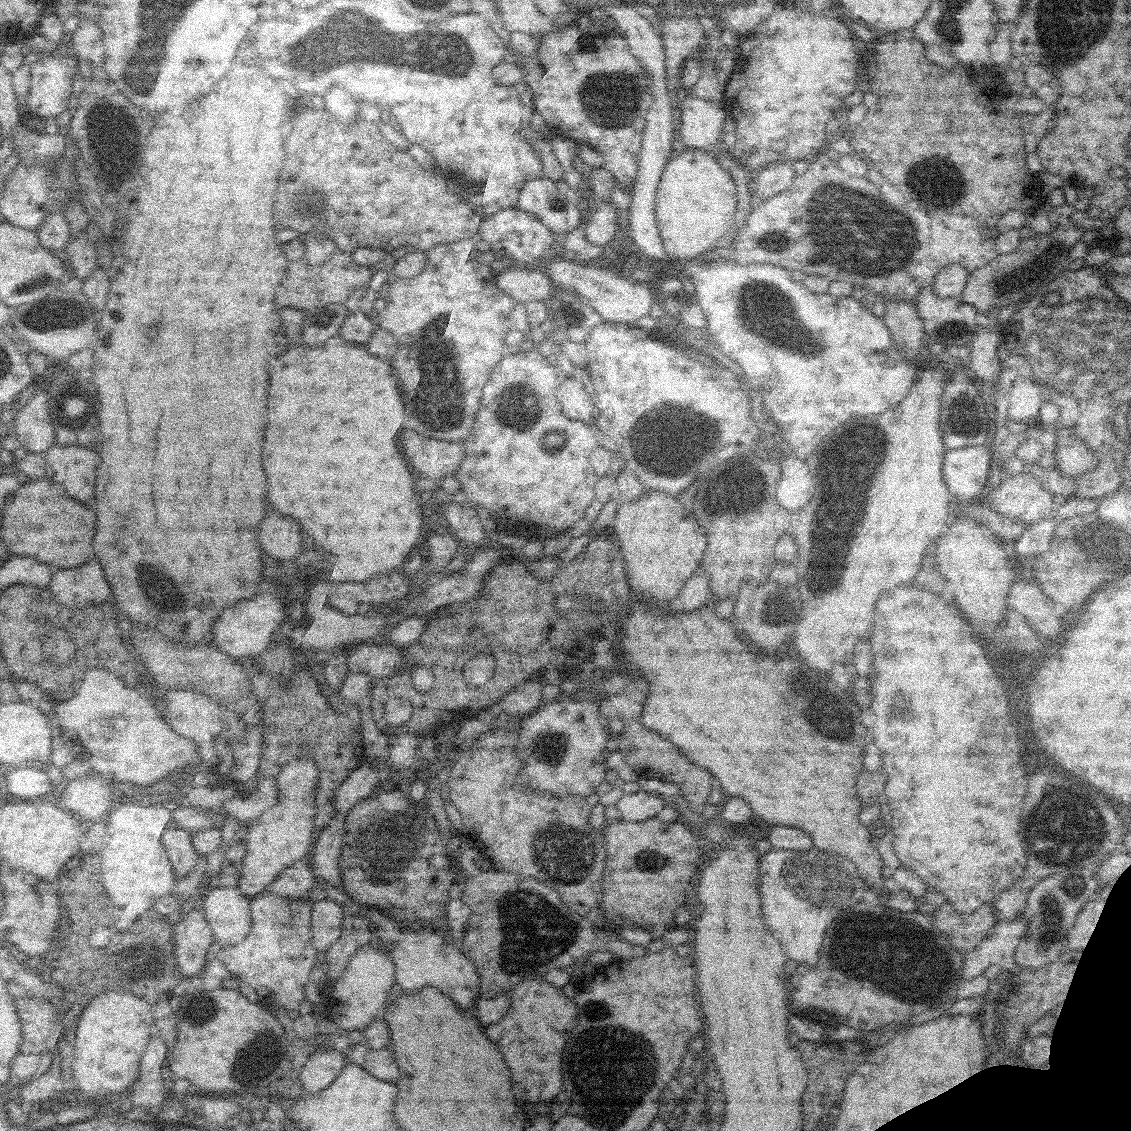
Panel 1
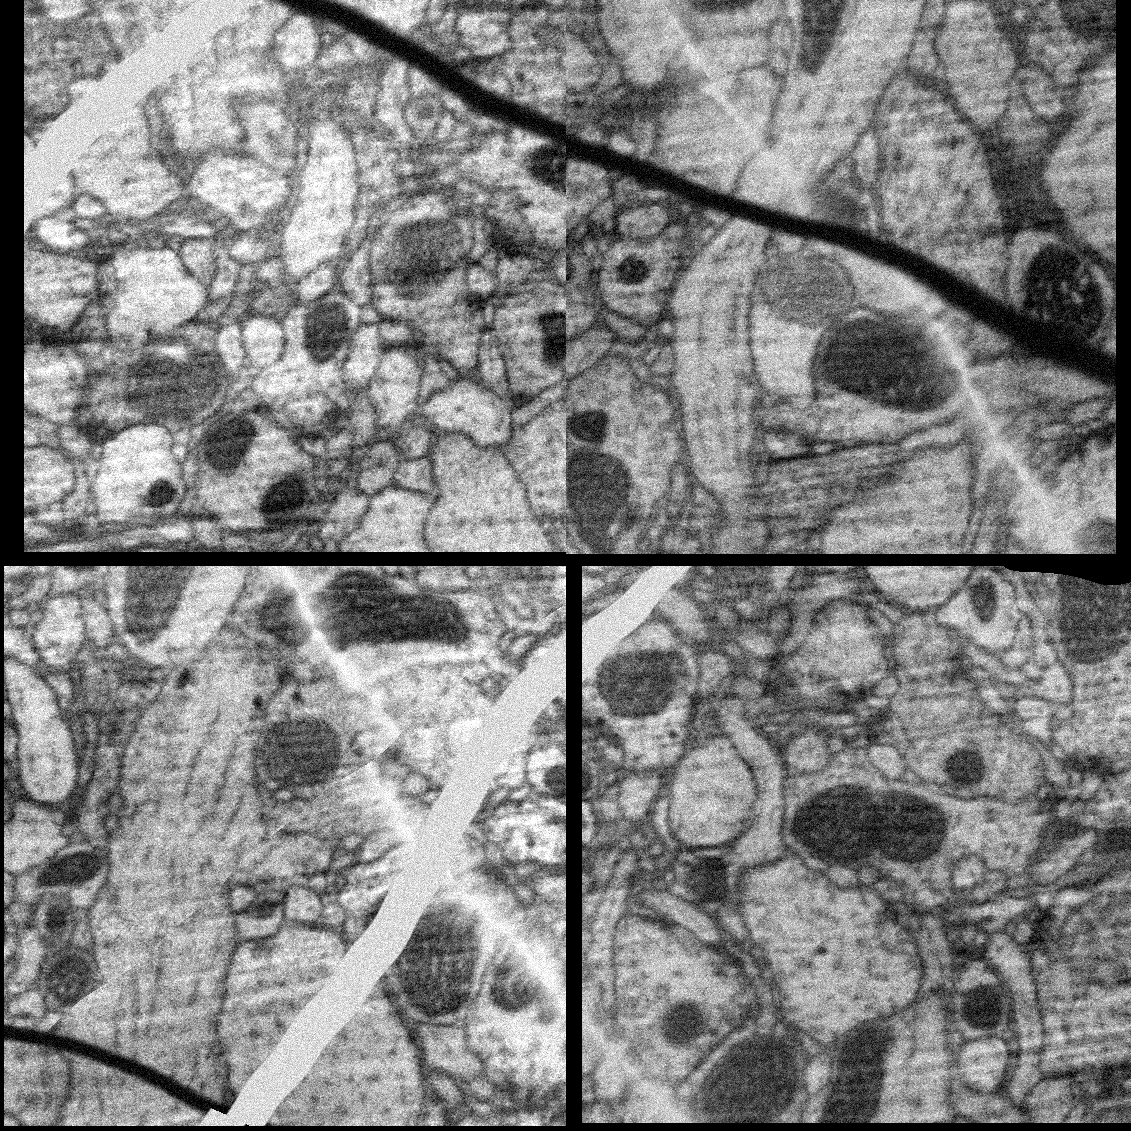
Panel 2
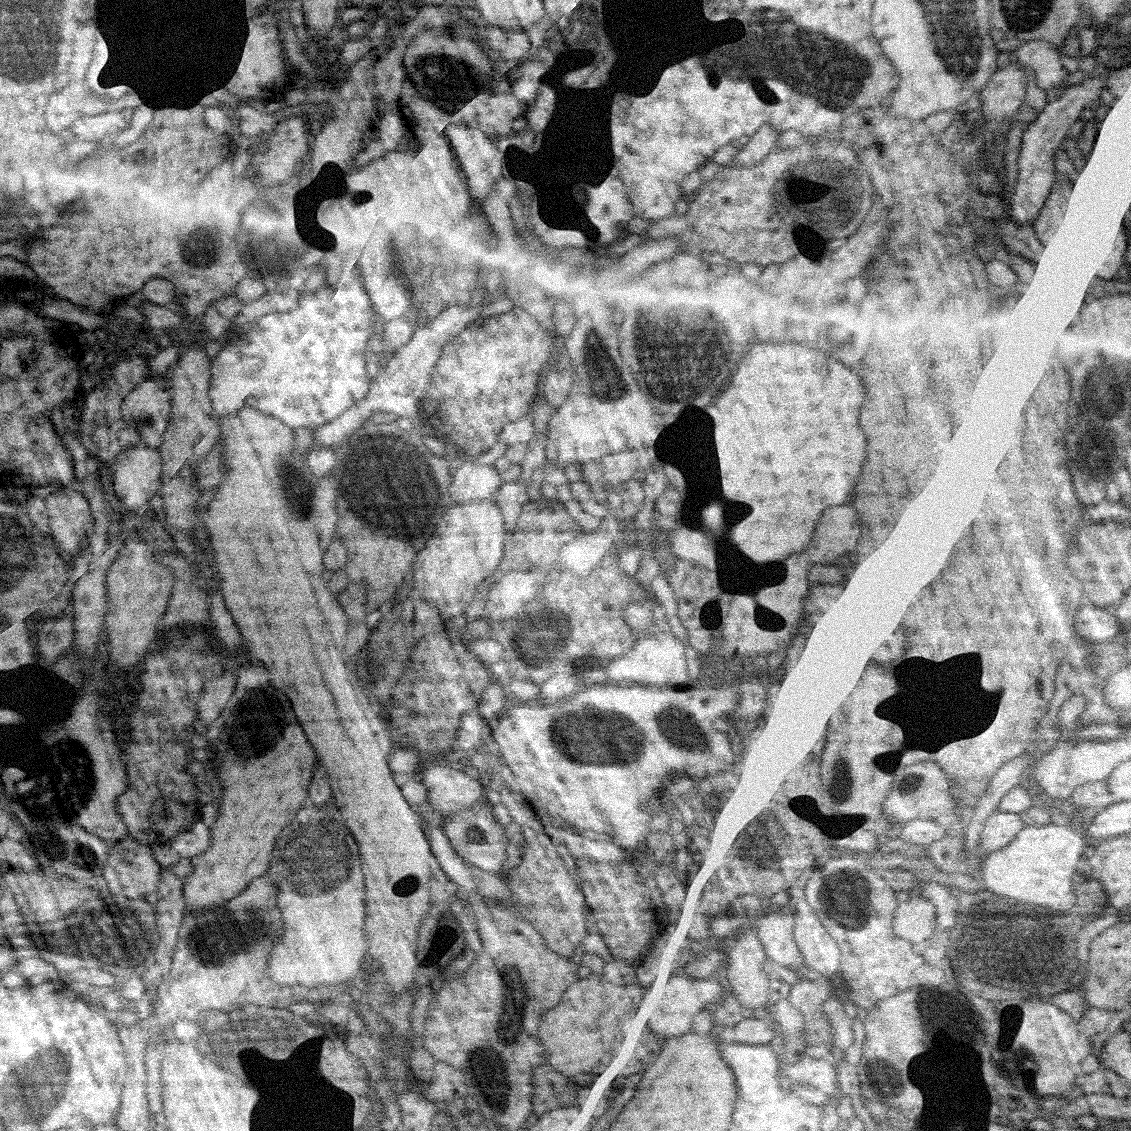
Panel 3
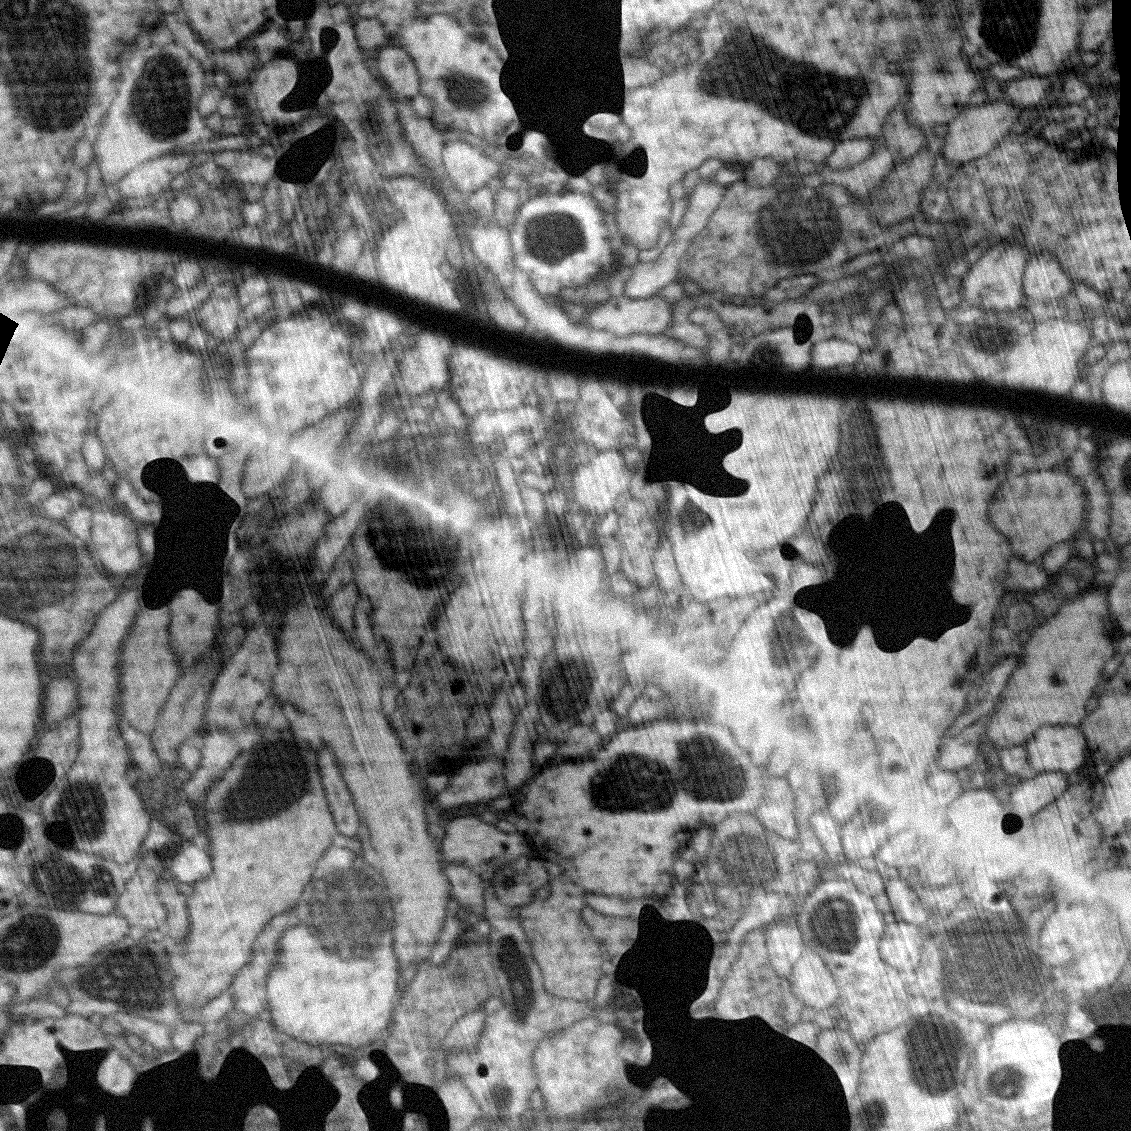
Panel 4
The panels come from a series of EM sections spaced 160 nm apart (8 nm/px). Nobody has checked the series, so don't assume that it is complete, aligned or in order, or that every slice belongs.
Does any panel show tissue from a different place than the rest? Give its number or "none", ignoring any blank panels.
none

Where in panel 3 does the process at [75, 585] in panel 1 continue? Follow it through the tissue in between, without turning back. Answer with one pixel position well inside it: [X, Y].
[1096, 624]

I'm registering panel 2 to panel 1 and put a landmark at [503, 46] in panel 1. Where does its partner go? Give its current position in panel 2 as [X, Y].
[507, 607]

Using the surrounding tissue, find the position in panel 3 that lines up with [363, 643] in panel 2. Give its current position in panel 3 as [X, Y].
[769, 72]

